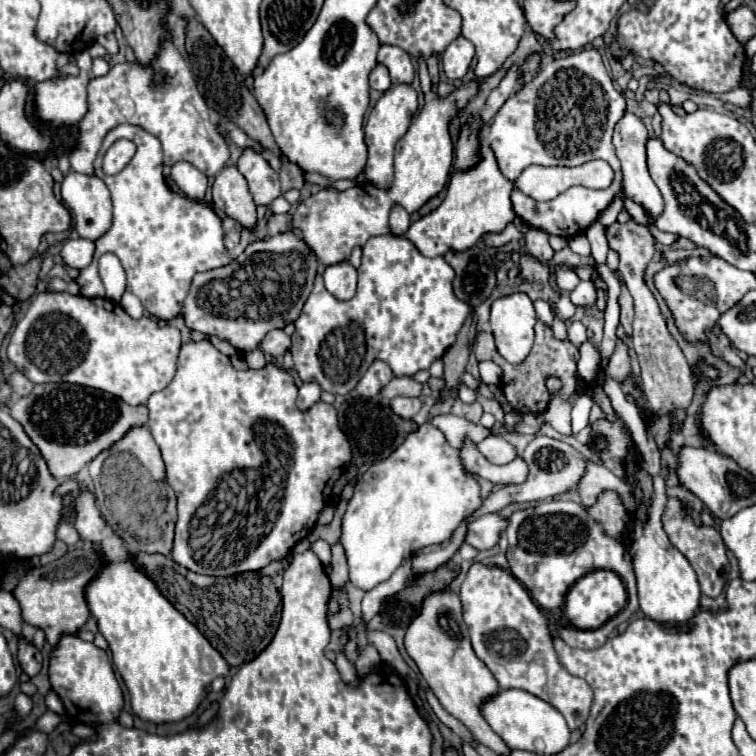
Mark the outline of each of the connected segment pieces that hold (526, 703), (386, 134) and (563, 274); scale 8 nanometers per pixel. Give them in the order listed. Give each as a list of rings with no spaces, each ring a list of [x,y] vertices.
[[[519,689],[499,691],[493,699],[481,705],[483,717],[491,725],[491,729],[511,747],[521,751],[531,751],[537,755],[555,755],[569,745],[571,729],[565,723],[565,717],[551,707],[551,703]]]
[[[399,83],[387,89],[371,109],[365,123],[365,141],[369,147],[369,159],[365,165],[365,177],[377,187],[389,187],[393,181],[393,151],[399,137],[405,135],[413,113],[417,111],[417,93],[409,83]]]
[[[557,269],[555,273],[555,285],[563,293],[571,293],[579,283],[579,277],[573,269]]]

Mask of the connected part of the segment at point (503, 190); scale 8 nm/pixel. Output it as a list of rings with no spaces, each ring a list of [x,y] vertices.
[[[481,135],[479,139],[481,139],[483,161],[465,173],[455,171],[447,185],[447,197],[443,199],[443,203],[429,215],[411,223],[409,231],[403,235],[405,239],[413,241],[415,247],[425,257],[439,257],[439,255],[445,255],[447,251],[465,251],[473,247],[485,233],[503,231],[507,223],[513,221],[515,217],[515,211],[509,199],[513,191],[513,183],[505,179],[503,173],[499,171],[495,155],[485,143],[485,137]]]

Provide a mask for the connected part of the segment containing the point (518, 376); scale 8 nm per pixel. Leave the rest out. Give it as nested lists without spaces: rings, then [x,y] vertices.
[[[541,323],[535,325],[535,343],[533,343],[531,353],[519,365],[513,365],[513,363],[505,361],[499,355],[499,351],[495,349],[491,333],[479,333],[477,335],[477,341],[473,345],[473,353],[477,353],[475,355],[477,361],[495,361],[503,369],[503,379],[501,379],[503,393],[505,393],[509,405],[515,411],[519,411],[519,413],[533,413],[533,415],[537,415],[537,413],[543,413],[547,409],[549,395],[543,395],[547,391],[545,389],[545,377],[543,377],[545,369],[557,369],[555,375],[559,375],[563,379],[563,385],[561,385],[561,391],[559,391],[559,395],[563,399],[571,399],[573,393],[577,391],[577,359],[579,359],[579,349],[573,343],[569,343],[569,341],[555,339],[553,331],[549,327],[545,327],[545,325],[541,325]]]

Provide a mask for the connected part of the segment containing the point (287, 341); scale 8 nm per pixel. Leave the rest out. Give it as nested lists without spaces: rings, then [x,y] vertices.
[[[281,329],[269,331],[269,333],[265,335],[265,339],[261,341],[261,349],[263,349],[263,353],[267,353],[267,355],[271,355],[271,357],[279,357],[279,355],[283,355],[289,347],[291,347],[291,337],[285,335]]]

